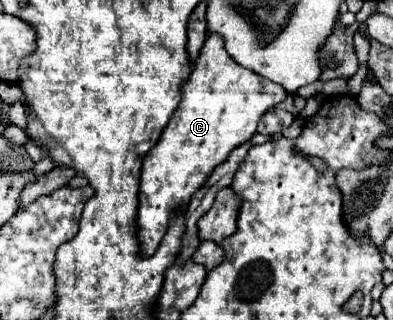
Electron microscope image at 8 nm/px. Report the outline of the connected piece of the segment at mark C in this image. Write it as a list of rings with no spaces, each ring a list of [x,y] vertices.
[[[215,33],[207,35],[189,79],[181,83],[179,107],[159,143],[143,159],[137,225],[143,255],[151,255],[159,247],[171,211],[177,205],[189,203],[209,173],[223,163],[237,145],[251,139],[263,113],[277,107],[285,97],[287,91],[281,85],[235,63],[223,45],[223,37]]]

